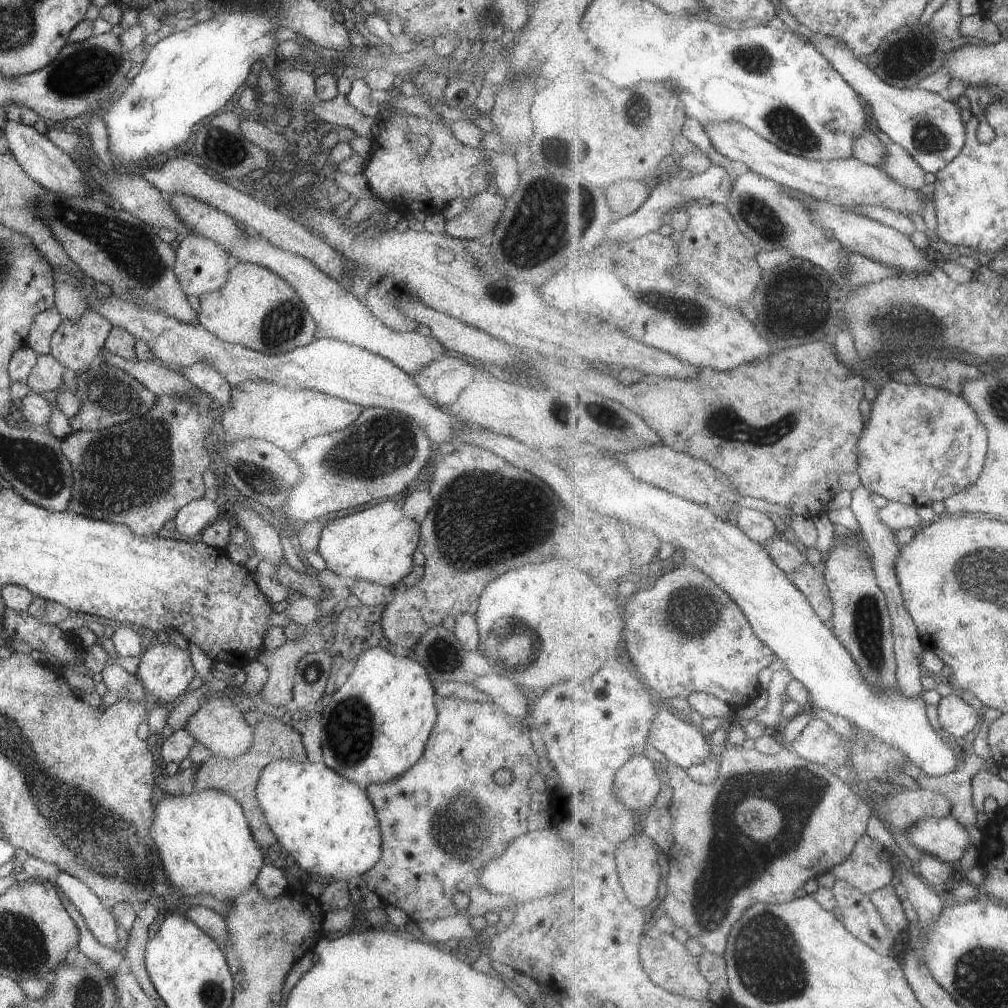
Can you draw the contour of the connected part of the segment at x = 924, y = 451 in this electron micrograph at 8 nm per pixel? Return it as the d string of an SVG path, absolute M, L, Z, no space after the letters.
M889 380L875 397L875 402L873 402L873 412L871 412L871 418L869 418L869 428L867 428L867 424L865 424L865 432L859 437L857 447L859 470L857 470L856 473L858 473L859 478L861 478L861 485L866 486L871 493L877 493L890 501L907 503L910 505L913 504L916 507L931 506L933 502L943 502L943 500L951 498L953 494L961 492L961 490L975 484L975 482L979 480L985 466L985 458L987 458L987 446L989 446L989 440L987 440L987 428L979 422L975 410L965 402L964 398L961 398L961 394L958 395L951 391L947 392L945 389L929 385L908 385Z

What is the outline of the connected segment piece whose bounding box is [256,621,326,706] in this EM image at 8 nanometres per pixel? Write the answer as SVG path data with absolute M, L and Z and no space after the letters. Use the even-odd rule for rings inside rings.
M315 622L306 625L305 636L298 641L286 642L274 649L265 649L258 654L257 662L268 668L268 679L261 688L261 698L267 704L291 704L293 675L296 671L297 661L305 653L321 651L326 637L320 632L321 626Z

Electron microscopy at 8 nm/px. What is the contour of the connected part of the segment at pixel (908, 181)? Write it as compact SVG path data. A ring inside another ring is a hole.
M884 138L888 153L884 171L901 186L919 190L927 184L925 169L901 146L891 138Z

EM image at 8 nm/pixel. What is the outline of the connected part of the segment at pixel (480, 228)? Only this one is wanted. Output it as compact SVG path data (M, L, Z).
M494 190L477 193L468 200L468 207L445 221L444 229L448 235L458 239L480 239L485 232L492 232L506 200Z

